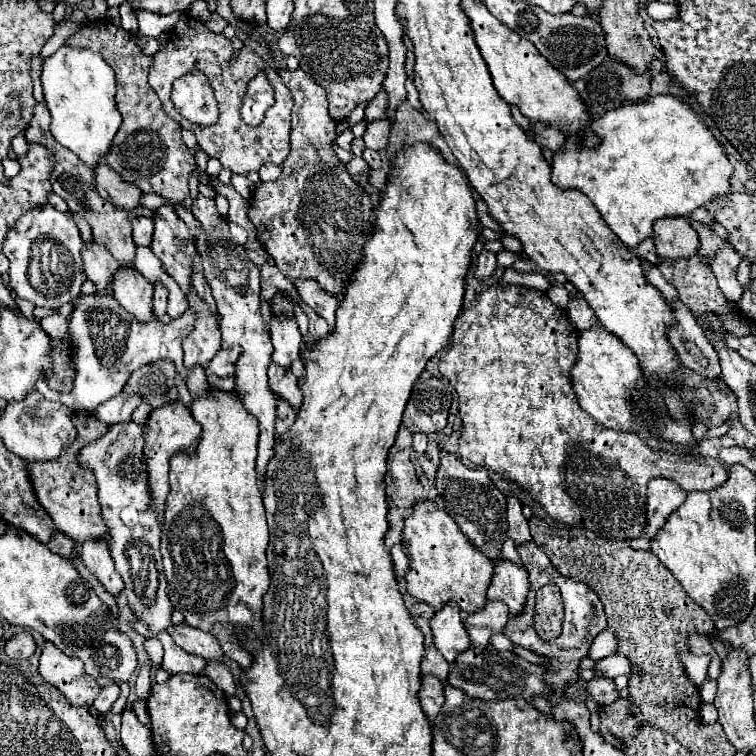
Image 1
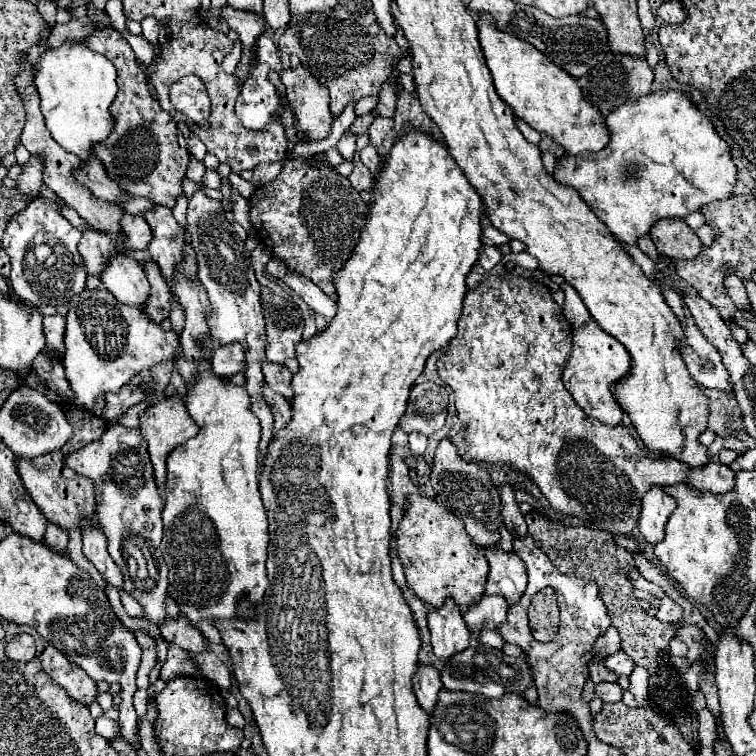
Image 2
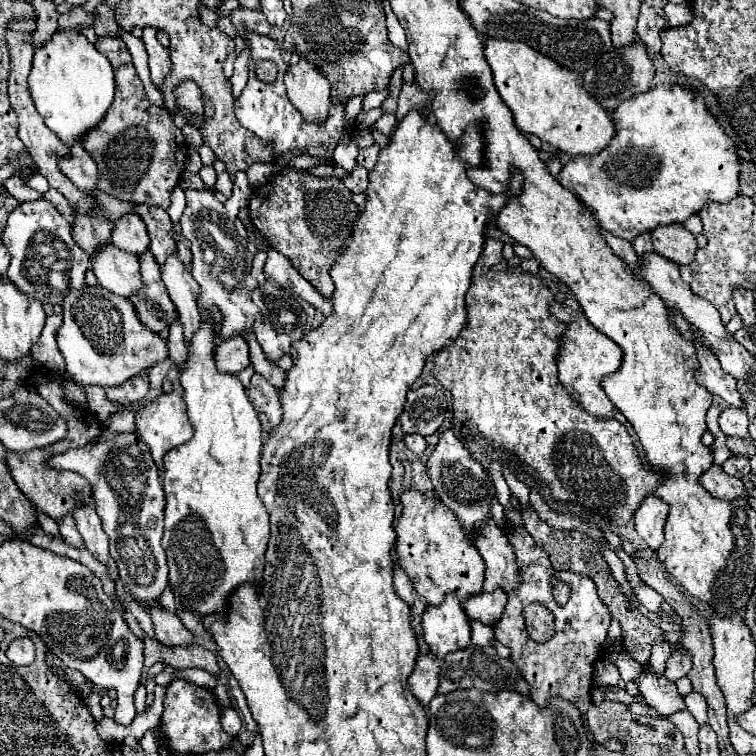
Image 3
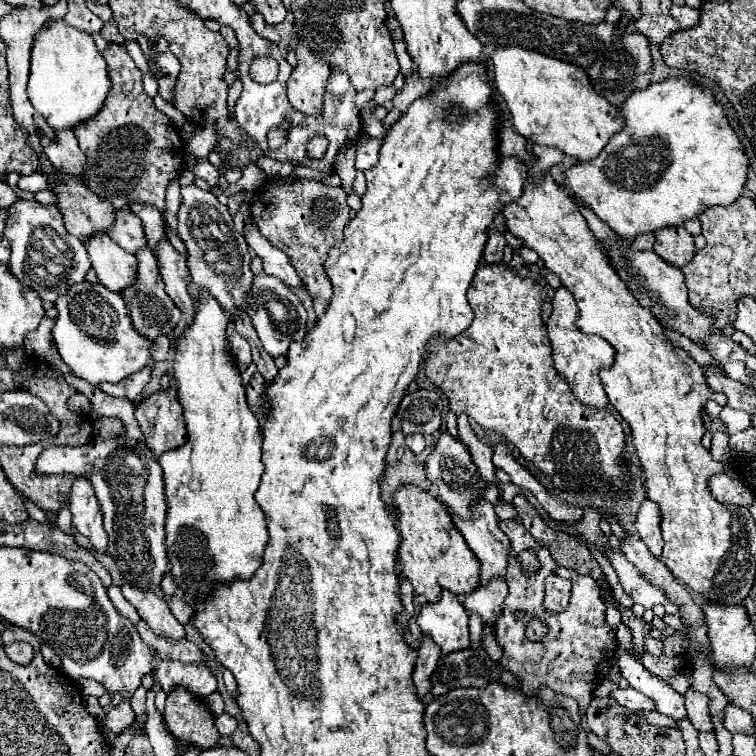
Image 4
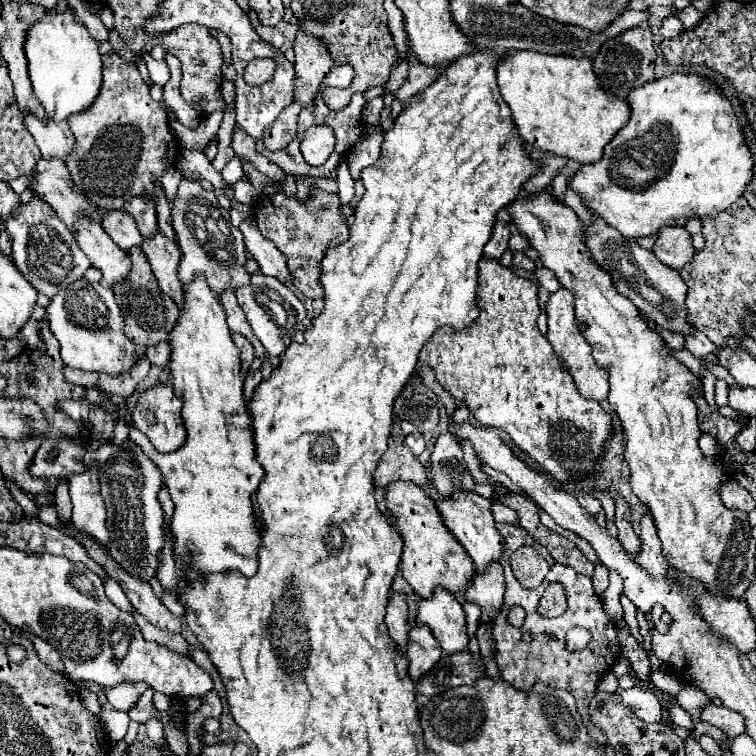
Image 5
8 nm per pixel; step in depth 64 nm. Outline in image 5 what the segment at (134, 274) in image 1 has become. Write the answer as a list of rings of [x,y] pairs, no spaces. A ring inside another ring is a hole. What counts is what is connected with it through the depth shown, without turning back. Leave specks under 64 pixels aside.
[[[78,216],[74,222],[74,238],[82,252],[90,258],[92,266],[100,268],[106,284],[124,280],[130,274],[130,258],[120,250],[104,228],[88,216]]]

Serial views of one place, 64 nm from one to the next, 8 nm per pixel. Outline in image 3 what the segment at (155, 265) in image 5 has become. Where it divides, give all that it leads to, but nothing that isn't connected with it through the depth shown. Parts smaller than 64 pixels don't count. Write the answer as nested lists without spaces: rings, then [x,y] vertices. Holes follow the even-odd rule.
[[[176,252],[166,258],[166,264],[162,266],[162,280],[166,284],[170,300],[178,308],[180,322],[184,326],[184,338],[186,342],[190,342],[190,336],[198,330],[202,320],[196,304],[198,284],[194,284],[190,270],[186,270],[186,266],[182,264]]]

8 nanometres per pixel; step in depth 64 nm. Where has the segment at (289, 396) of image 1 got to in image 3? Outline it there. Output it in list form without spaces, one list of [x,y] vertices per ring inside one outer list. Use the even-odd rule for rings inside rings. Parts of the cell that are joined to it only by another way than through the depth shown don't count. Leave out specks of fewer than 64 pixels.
[[[242,332],[242,336],[244,336],[244,340],[250,346],[250,360],[252,360],[254,370],[258,374],[262,374],[274,388],[282,388],[282,384],[286,380],[286,372],[282,368],[278,368],[272,360],[266,358],[266,354],[262,352],[262,348],[260,348],[254,332]]]

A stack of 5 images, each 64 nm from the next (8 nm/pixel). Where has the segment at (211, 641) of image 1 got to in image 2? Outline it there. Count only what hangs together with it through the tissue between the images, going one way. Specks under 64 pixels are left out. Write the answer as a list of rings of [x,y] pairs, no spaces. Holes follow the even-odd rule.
[[[166,616],[166,620],[162,620],[162,624],[158,624],[158,630],[166,642],[176,644],[182,650],[188,650],[194,654],[206,650],[206,642],[204,642],[202,634],[196,628],[192,628],[190,624],[186,624],[184,616],[178,616],[178,618]]]

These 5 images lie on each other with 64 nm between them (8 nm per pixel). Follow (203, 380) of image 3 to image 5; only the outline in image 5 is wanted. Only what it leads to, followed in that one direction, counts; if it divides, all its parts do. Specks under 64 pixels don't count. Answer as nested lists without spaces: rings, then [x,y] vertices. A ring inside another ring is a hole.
[[[202,274],[194,276],[194,280],[184,286],[184,306],[180,310],[180,318],[176,320],[172,332],[168,334],[170,344],[170,376],[174,394],[182,398],[182,418],[188,432],[186,444],[170,454],[160,454],[154,448],[146,452],[150,460],[160,468],[164,486],[170,490],[172,502],[176,506],[170,530],[174,534],[174,550],[180,560],[184,578],[202,578],[202,574],[228,572],[238,570],[244,576],[254,576],[258,568],[258,524],[252,514],[250,496],[258,488],[264,470],[254,460],[254,442],[250,434],[250,416],[242,398],[242,382],[244,376],[240,372],[240,354],[230,336],[226,324],[226,312],[218,300],[218,296],[206,284]]]

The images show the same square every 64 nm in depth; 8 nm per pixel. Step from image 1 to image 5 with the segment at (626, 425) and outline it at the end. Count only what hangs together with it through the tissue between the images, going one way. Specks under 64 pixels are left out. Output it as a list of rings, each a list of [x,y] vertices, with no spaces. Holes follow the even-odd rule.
[[[570,292],[550,294],[550,298],[546,302],[546,314],[548,314],[548,334],[546,336],[548,336],[550,344],[554,346],[554,352],[564,360],[580,394],[586,398],[592,398],[596,402],[604,402],[606,400],[606,370],[596,364],[596,360],[592,358],[592,348],[578,328],[578,320],[574,316],[574,296]]]

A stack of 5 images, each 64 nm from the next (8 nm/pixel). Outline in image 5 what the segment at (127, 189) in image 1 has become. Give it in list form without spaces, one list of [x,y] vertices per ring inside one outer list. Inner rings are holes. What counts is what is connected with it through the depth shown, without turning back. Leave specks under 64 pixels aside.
[[[26,112],[24,126],[34,136],[42,156],[60,156],[60,160],[64,160],[74,148],[74,134],[70,132],[66,120],[40,120],[32,112]]]

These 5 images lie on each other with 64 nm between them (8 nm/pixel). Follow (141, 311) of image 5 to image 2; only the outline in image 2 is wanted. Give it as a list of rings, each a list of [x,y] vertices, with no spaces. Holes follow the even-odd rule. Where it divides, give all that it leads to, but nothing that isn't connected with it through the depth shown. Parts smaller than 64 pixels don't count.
[[[148,260],[144,264],[144,274],[150,282],[150,296],[142,306],[142,312],[148,316],[150,322],[160,324],[162,320],[166,320],[170,316],[170,308],[172,308],[172,294],[168,290],[166,280],[160,274],[158,264],[154,264],[152,260]]]

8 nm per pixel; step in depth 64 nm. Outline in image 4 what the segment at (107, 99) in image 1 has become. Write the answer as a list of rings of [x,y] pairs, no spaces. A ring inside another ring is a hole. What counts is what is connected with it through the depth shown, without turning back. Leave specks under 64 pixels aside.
[[[62,18],[46,22],[44,28],[34,34],[28,96],[54,130],[72,130],[74,124],[94,116],[94,112],[102,108],[108,90],[110,78],[106,76],[106,62],[90,34],[66,24]]]

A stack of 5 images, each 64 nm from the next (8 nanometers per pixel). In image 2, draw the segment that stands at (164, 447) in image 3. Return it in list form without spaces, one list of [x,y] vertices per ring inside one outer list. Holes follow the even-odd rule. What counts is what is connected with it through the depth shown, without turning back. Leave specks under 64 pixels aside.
[[[172,396],[172,398],[164,398],[154,402],[152,406],[148,406],[148,410],[144,410],[140,414],[140,432],[148,444],[148,452],[150,452],[150,460],[154,464],[154,478],[160,490],[164,490],[166,484],[166,456],[180,444],[184,444],[186,440],[194,438],[198,432],[198,424],[194,424],[194,420],[190,420],[184,402],[180,396]]]

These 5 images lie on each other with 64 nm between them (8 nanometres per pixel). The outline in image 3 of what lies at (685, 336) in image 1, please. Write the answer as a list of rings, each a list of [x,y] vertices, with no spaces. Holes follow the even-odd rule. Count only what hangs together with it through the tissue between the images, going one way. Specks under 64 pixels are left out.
[[[698,338],[696,340],[696,356],[700,362],[700,370],[698,370],[698,384],[706,386],[712,394],[720,396],[728,406],[734,408],[742,408],[742,396],[736,388],[736,380],[732,376],[728,376],[726,372],[722,372],[718,360],[714,354],[710,354],[710,348],[702,346]]]

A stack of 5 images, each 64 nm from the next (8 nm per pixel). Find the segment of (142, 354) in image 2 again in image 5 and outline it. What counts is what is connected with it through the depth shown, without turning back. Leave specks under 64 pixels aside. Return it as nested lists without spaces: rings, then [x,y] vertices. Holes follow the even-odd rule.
[[[80,278],[50,300],[46,314],[48,326],[60,342],[60,354],[66,366],[108,374],[120,374],[134,366],[136,346],[122,332],[122,310],[118,310],[114,292],[106,284]]]

